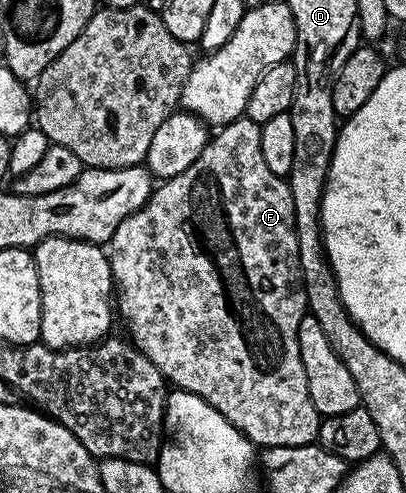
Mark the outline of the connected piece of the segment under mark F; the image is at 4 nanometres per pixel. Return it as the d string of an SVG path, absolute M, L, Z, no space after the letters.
M244 116L233 120L228 126L218 127L208 137L201 156L197 156L197 160L193 160L193 164L189 164L181 176L160 181L154 187L151 199L137 212L121 220L121 224L117 224L117 232L113 232L109 243L109 257L111 276L117 287L117 306L123 309L127 317L127 326L132 334L130 337L172 387L193 392L201 396L201 400L213 404L213 408L217 408L217 412L221 412L221 416L225 416L225 420L237 427L256 448L309 446L318 439L321 416L317 408L313 408L309 384L305 380L305 364L301 364L297 344L297 328L308 309L307 293L301 276L301 256L297 248L293 192L289 192L286 178L277 176L277 172L272 172L265 165L261 152L260 123Z

